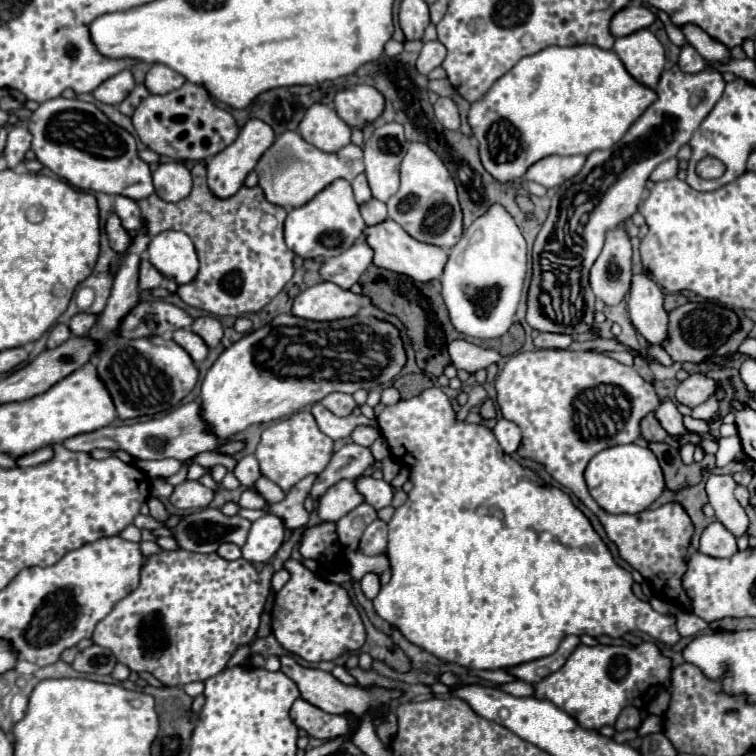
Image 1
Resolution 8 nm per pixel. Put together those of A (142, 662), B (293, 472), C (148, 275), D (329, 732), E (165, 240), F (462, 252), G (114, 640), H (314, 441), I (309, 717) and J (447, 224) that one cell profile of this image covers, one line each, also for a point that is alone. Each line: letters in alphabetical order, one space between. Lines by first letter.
A G
B H
C
D I
E
F
J

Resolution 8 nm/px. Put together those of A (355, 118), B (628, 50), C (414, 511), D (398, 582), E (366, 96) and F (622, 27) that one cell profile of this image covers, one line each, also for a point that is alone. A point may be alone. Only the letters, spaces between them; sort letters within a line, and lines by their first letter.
A E
B
C D
F

